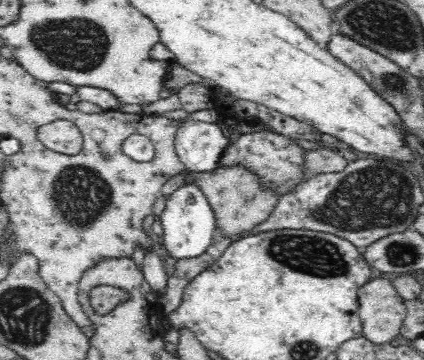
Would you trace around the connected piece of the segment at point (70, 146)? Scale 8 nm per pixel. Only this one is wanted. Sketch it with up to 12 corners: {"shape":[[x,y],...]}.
{"shape":[[70,120],[38,130],[54,152],[76,154],[82,134]]}

